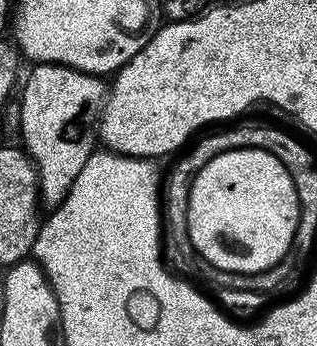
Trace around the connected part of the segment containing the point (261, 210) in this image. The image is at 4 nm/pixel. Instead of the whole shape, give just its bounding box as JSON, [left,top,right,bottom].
[183,149,301,273]

